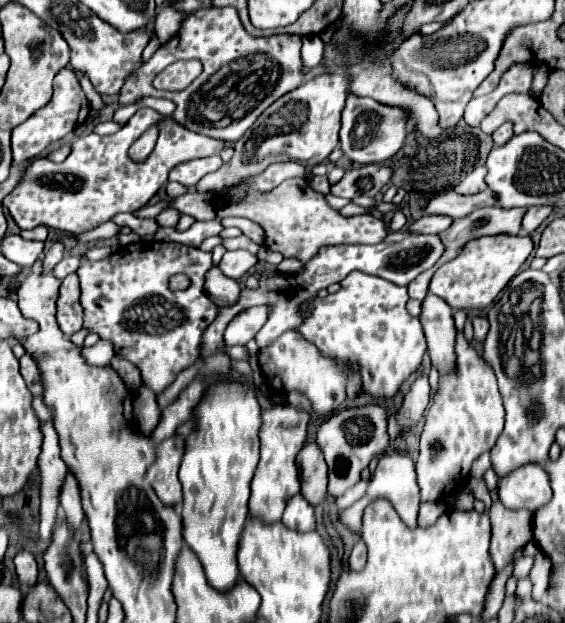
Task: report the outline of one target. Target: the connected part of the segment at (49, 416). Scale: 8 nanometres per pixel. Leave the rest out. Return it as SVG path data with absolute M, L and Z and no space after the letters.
M35 398L33 404L35 404L35 412L37 412L37 416L39 416L43 422L53 422L53 410L51 410L41 398Z

